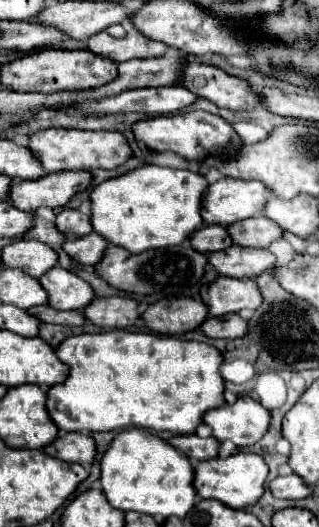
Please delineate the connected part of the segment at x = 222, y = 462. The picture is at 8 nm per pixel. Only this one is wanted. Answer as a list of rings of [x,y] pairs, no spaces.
[[[234,454],[228,458],[212,458],[194,464],[194,486],[200,498],[214,498],[230,508],[254,506],[264,494],[264,482],[268,478],[268,464],[260,454]]]

